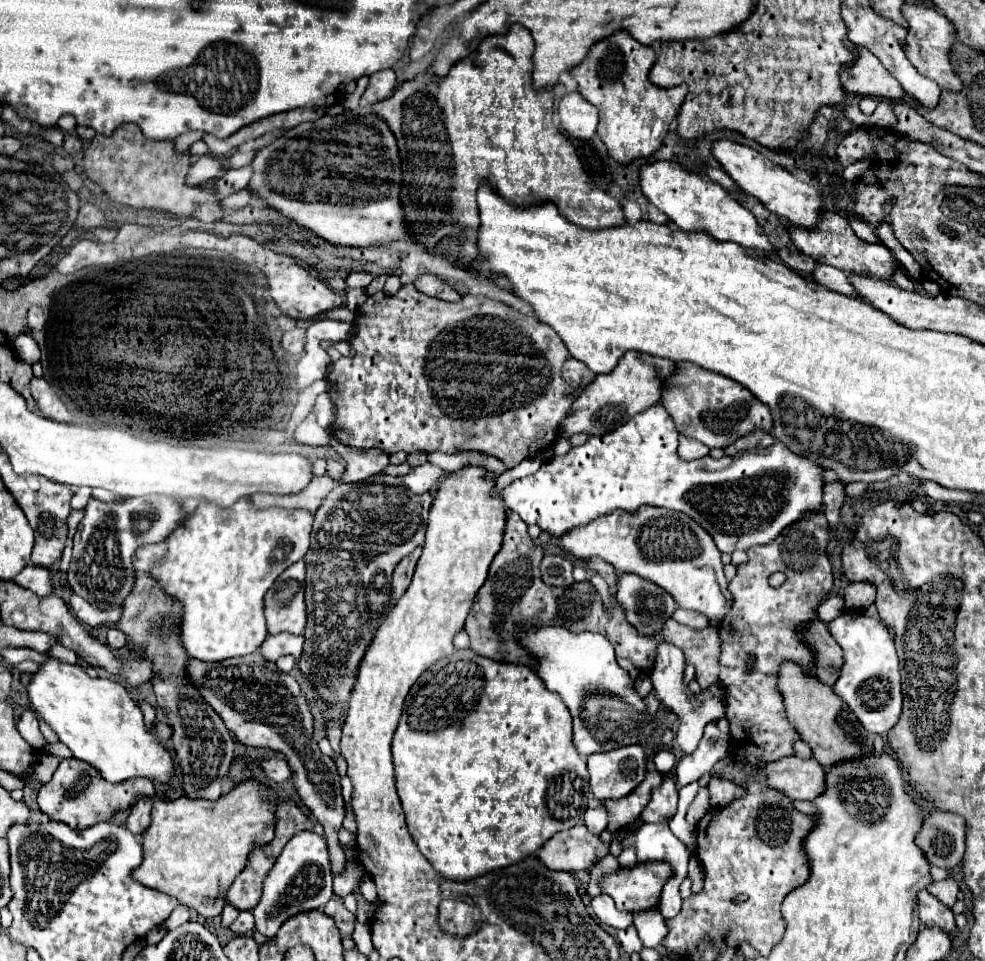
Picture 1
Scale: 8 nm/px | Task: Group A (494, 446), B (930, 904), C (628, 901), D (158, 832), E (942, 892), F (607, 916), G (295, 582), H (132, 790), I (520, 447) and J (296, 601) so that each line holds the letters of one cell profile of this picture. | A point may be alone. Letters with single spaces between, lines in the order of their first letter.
A I
B
C
D
E
F
G J
H

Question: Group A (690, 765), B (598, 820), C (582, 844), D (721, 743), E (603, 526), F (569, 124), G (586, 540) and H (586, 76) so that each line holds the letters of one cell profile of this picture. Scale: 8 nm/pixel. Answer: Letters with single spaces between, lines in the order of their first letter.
A D
B
C
E G
F
H

